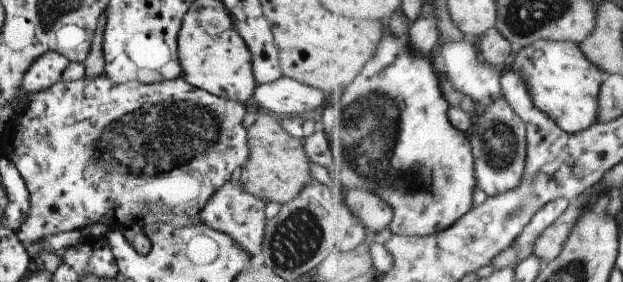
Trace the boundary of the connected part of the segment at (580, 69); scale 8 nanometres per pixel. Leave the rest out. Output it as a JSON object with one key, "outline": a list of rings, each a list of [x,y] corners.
{"outline":[[[572,40],[537,41],[516,50],[511,67],[524,76],[524,82],[528,82],[536,106],[544,110],[544,114],[552,116],[562,130],[568,133],[582,132],[599,121],[600,92],[606,74],[587,58],[578,43]]]}

